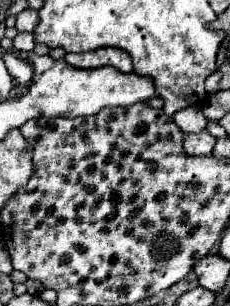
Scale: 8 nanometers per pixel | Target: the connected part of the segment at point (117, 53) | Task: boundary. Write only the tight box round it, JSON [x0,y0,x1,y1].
[64,48,132,72]

